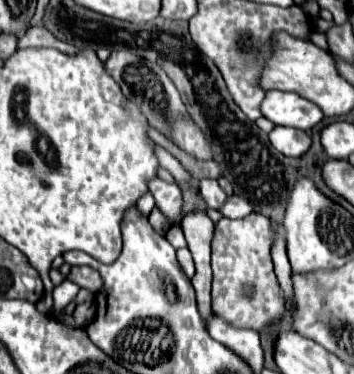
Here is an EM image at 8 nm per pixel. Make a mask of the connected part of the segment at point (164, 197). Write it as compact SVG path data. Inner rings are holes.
M154 178L154 182L150 182L150 192L156 198L156 206L166 214L168 222L172 226L180 226L180 222L182 222L182 218L180 218L182 194L180 194L178 184L174 184L174 182L170 184L160 178Z

